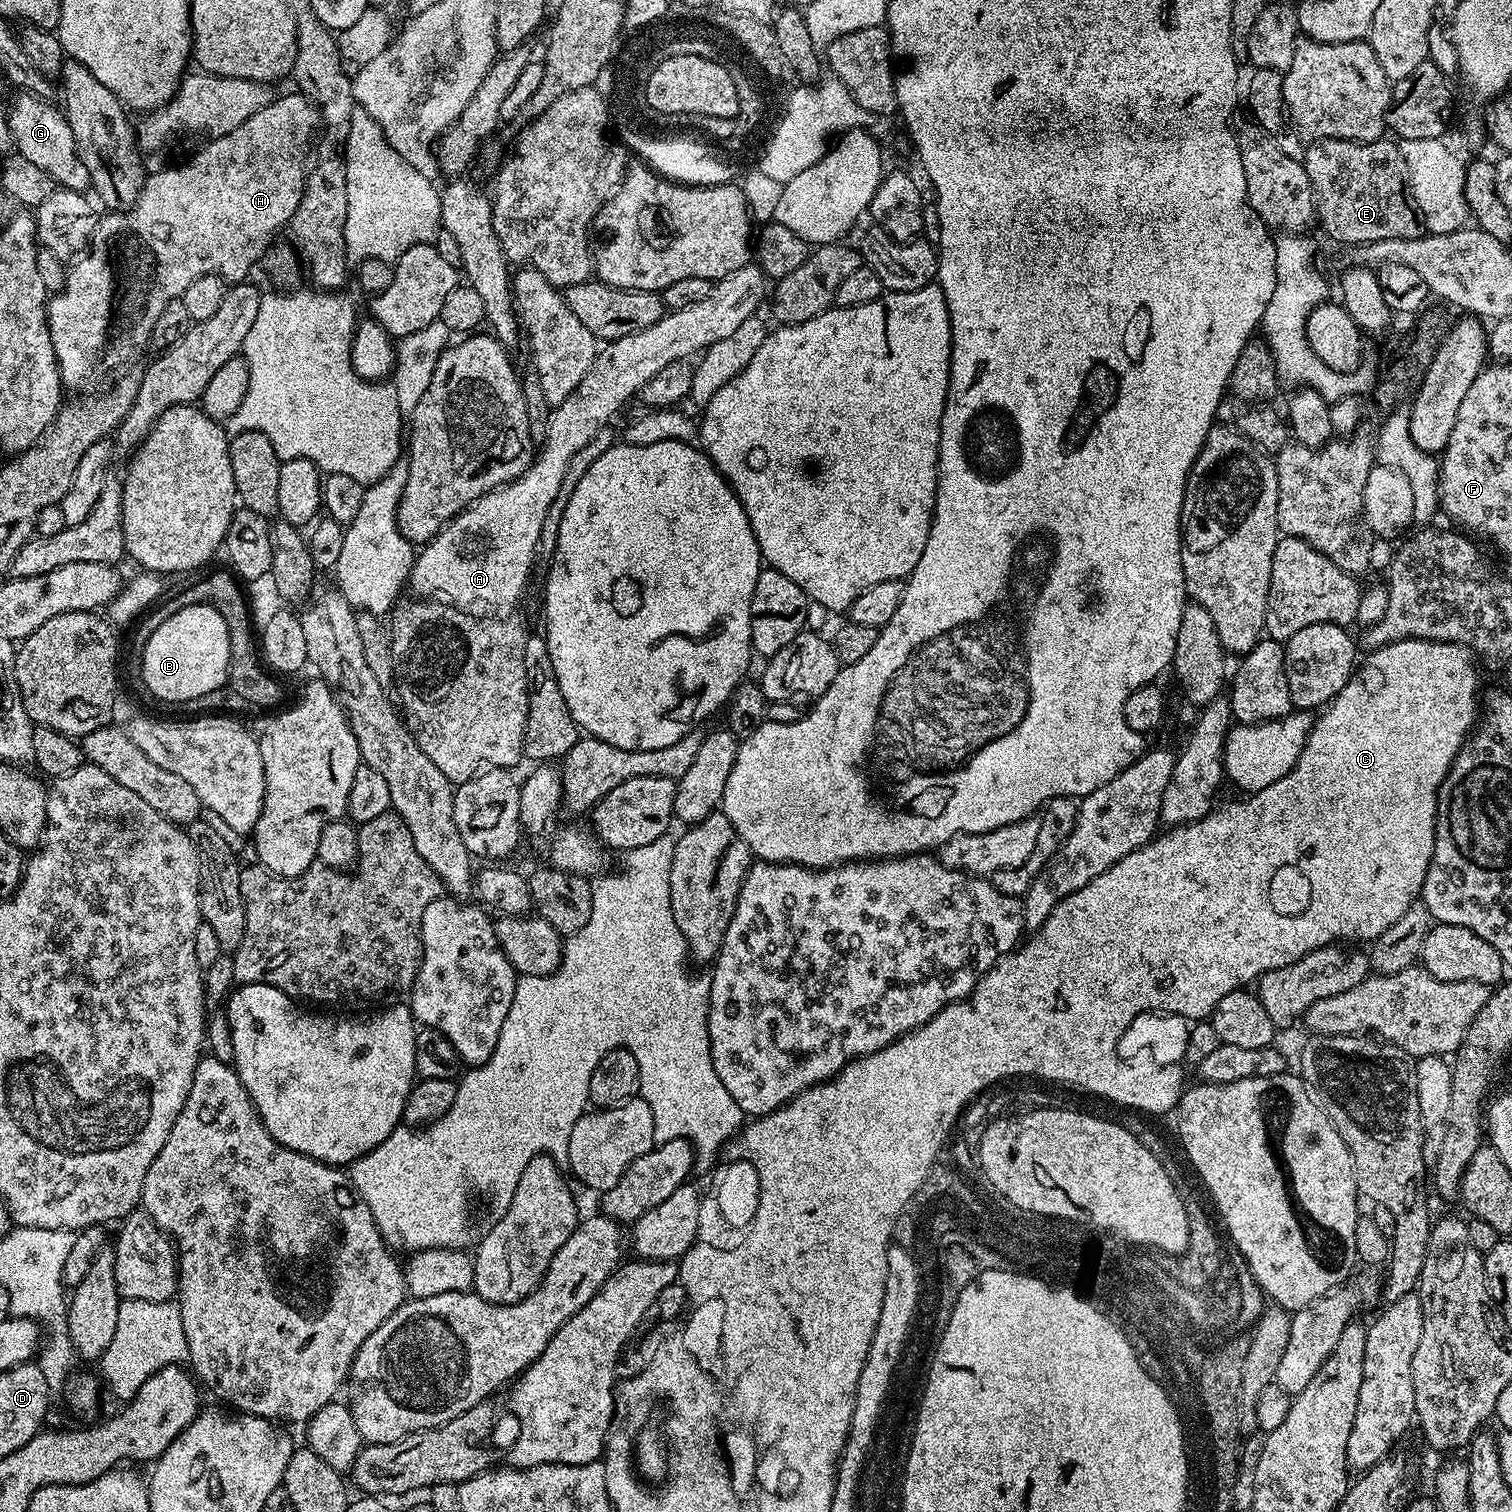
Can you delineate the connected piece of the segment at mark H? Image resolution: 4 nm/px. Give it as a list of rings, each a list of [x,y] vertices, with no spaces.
[[[299,90],[291,91],[286,93],[285,96],[277,95],[266,106],[262,106],[262,110],[258,110],[258,114],[250,114],[250,118],[246,118],[246,122],[242,122],[242,126],[230,130],[230,134],[222,134],[209,139],[205,143],[208,145],[201,152],[194,153],[185,164],[180,164],[177,168],[164,168],[161,172],[154,173],[153,176],[151,173],[145,179],[142,190],[138,194],[138,202],[134,202],[132,208],[112,210],[104,214],[108,216],[101,215],[97,219],[96,233],[91,238],[90,247],[87,249],[86,254],[73,259],[67,265],[64,273],[64,289],[55,293],[46,305],[50,338],[54,342],[56,360],[60,364],[60,382],[67,391],[69,388],[72,394],[84,394],[89,390],[99,389],[101,387],[99,384],[107,378],[108,371],[111,368],[116,368],[119,364],[134,359],[144,347],[147,349],[154,326],[158,322],[158,314],[162,314],[162,310],[166,310],[166,306],[171,300],[181,299],[186,286],[190,286],[190,282],[194,282],[206,274],[220,276],[225,282],[247,281],[249,279],[248,271],[256,263],[259,265],[265,259],[265,253],[268,252],[277,239],[275,238],[276,231],[283,224],[284,227],[291,225],[292,215],[298,210],[298,202],[302,202],[304,184],[308,180],[310,149],[313,147],[314,137],[321,127],[319,107],[313,104],[312,101],[307,100],[303,92]]]

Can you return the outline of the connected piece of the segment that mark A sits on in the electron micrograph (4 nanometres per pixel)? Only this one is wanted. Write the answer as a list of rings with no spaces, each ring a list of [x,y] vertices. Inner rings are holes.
[[[749,262],[744,264],[734,274],[715,281],[710,295],[703,302],[693,302],[691,306],[682,306],[665,311],[664,317],[654,326],[646,326],[646,330],[636,332],[626,338],[609,340],[597,351],[596,360],[586,370],[586,378],[578,382],[578,386],[560,404],[551,409],[549,418],[549,432],[543,444],[539,445],[530,467],[516,480],[503,484],[492,492],[478,498],[468,508],[462,509],[452,520],[441,528],[437,536],[433,536],[427,544],[415,553],[415,560],[410,575],[410,587],[420,598],[435,598],[447,602],[457,608],[476,610],[479,604],[489,604],[492,608],[512,608],[524,596],[528,588],[528,579],[532,576],[532,563],[538,559],[537,548],[542,522],[550,504],[561,489],[562,478],[565,477],[567,463],[574,454],[586,443],[590,442],[594,434],[602,426],[606,426],[613,419],[611,417],[627,402],[635,397],[654,374],[658,374],[670,362],[688,360],[703,353],[714,342],[722,342],[722,338],[734,334],[742,322],[746,322],[761,310],[760,303],[765,303],[766,293],[769,291],[770,281],[761,270],[759,264]]]

